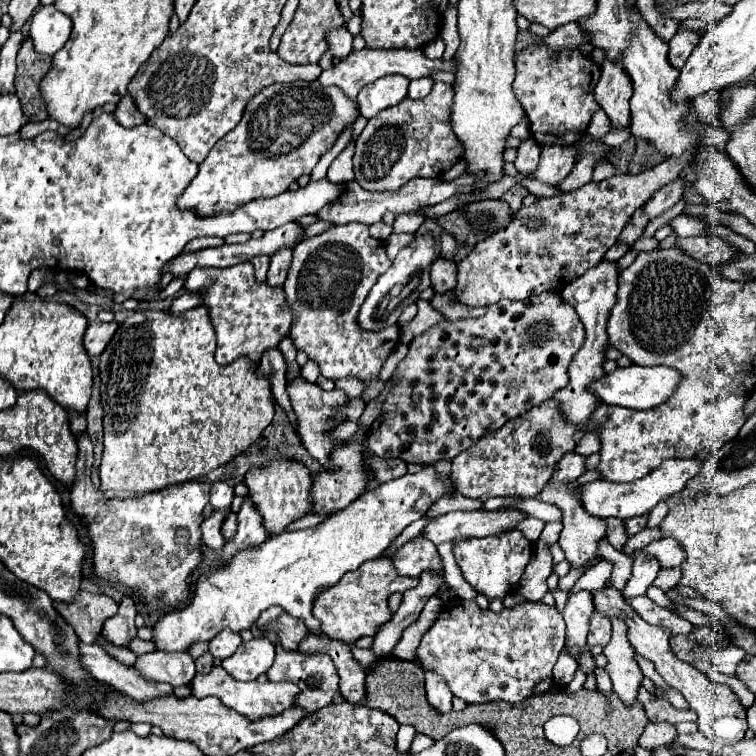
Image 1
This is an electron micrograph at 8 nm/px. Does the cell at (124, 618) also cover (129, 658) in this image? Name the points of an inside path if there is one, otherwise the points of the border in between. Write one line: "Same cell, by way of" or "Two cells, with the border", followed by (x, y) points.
Two cells, with the border (100, 634), (109, 644), (119, 648), (128, 648)

